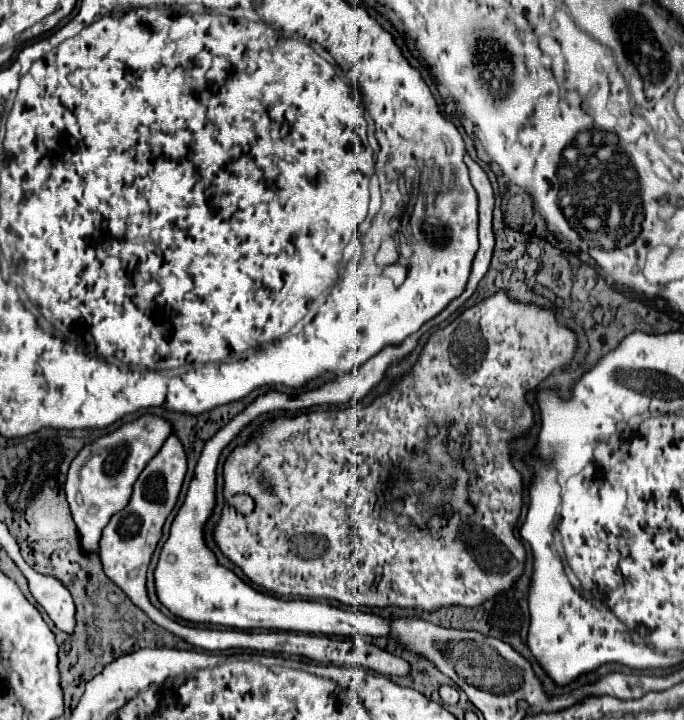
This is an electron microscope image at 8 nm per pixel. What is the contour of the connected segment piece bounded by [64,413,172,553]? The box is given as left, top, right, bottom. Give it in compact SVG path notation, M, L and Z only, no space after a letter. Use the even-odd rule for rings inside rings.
M146 413L130 423L120 425L116 431L98 437L76 455L70 465L64 491L72 509L74 523L78 527L80 545L86 553L98 551L102 529L116 511L128 505L134 481L138 479L146 463L160 451L170 433L172 425L164 417Z

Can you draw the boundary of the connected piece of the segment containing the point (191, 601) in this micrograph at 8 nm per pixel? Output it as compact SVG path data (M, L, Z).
M468 155L464 157L464 163L468 165L470 171L470 181L478 193L480 199L480 249L472 261L472 271L468 277L468 285L464 289L464 293L460 297L456 297L440 315L436 315L436 319L430 319L428 323L424 323L420 327L420 331L408 335L400 345L386 345L380 353L376 353L372 359L368 359L362 367L356 367L356 371L344 373L312 391L304 391L296 397L288 397L286 393L280 391L268 391L260 397L256 397L250 405L246 405L244 411L240 411L232 421L228 421L212 439L208 439L208 443L204 445L204 451L198 459L196 471L194 471L194 479L190 481L188 487L188 495L184 499L184 505L180 507L172 527L170 527L170 537L164 543L164 549L160 553L156 571L154 571L154 587L156 587L156 595L158 601L170 609L176 617L192 621L192 623L208 623L208 625L224 626L226 628L235 629L280 629L280 631L302 631L302 633L322 633L322 635L352 637L354 635L370 635L370 637L390 637L392 635L392 627L388 619L382 619L380 615L372 615L372 613L362 613L362 611L344 611L340 607L328 605L328 603L320 603L307 599L290 599L284 600L274 595L264 595L254 591L250 585L246 585L236 573L232 573L230 569L224 569L218 565L214 553L206 547L204 543L204 535L202 535L202 527L208 521L208 517L212 515L212 509L216 505L216 497L214 497L214 477L216 477L216 465L218 465L218 457L220 451L238 435L238 431L242 427L246 427L252 419L256 419L262 413L270 413L270 411L300 411L306 407L314 407L314 405L342 405L342 403L350 403L354 399L364 397L376 383L382 381L386 369L390 367L390 363L394 359L402 359L406 357L418 343L420 335L436 325L440 325L444 319L448 319L458 307L462 307L466 303L466 299L474 293L478 281L486 275L490 259L492 259L492 251L494 251L494 233L492 233L492 209L494 209L494 191L492 185L488 181L488 175L482 171L482 167L472 161Z

